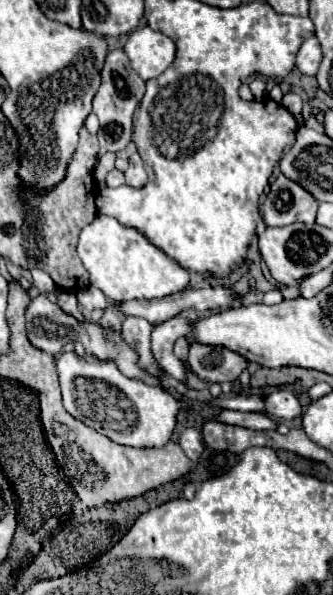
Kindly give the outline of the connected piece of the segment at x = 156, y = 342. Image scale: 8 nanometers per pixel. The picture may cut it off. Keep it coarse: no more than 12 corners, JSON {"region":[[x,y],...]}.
{"region":[[175,316],[155,326],[151,350],[159,366],[185,382],[175,340],[191,334],[191,320]]}

